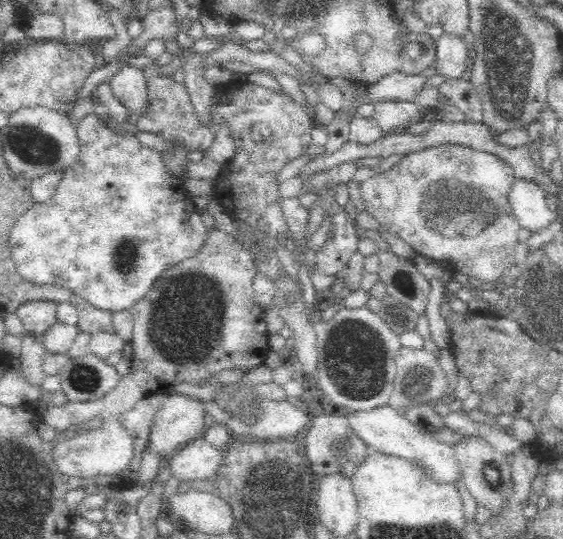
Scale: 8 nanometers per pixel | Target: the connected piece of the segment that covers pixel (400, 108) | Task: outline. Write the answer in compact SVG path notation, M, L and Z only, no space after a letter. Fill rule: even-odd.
M384 101L374 106L372 117L377 121L382 132L387 134L389 130L395 130L401 124L409 122L419 112L420 107L411 102Z

